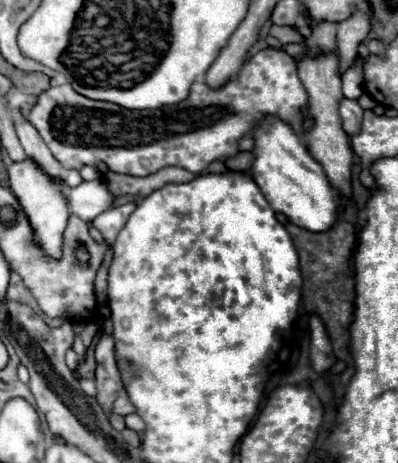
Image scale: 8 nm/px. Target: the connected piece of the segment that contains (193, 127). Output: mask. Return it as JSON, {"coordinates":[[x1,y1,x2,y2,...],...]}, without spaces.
{"coordinates":[[272,47,252,55,238,77,224,87,210,89,206,83,192,83,192,91,184,103,156,111,128,111,116,103,94,101,72,91,72,85,68,83,52,87,38,97,38,103,30,111,30,123,66,169,80,169,104,161,108,169,116,173,146,177,164,165,202,173,208,163,236,155,238,139,244,133,250,133,256,121,268,113,288,121,296,131,310,125,310,121,298,121,298,63,286,51]]}

